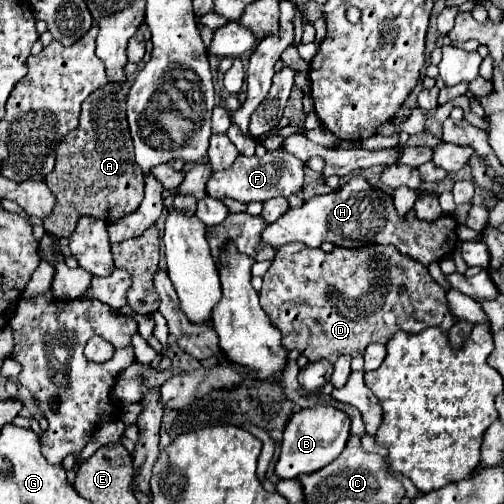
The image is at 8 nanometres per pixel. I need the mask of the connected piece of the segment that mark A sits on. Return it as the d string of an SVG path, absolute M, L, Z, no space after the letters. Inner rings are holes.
M107 84L83 102L79 126L61 140L55 170L45 176L45 184L57 200L53 212L43 218L45 232L69 238L83 216L111 224L139 208L143 200L143 170L135 162L133 140L125 120L125 96L127 88L123 84Z

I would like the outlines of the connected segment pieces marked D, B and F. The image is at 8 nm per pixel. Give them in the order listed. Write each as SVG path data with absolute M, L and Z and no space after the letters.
M293 242L293 244L287 244L287 246L281 246L273 258L273 264L271 268L267 270L267 274L263 276L263 288L259 292L259 300L261 300L261 306L265 308L265 314L269 316L269 320L273 320L271 324L275 328L279 328L281 332L281 342L283 342L283 348L287 350L299 350L303 356L309 358L309 362L315 362L315 360L329 360L331 364L343 356L343 354L351 354L351 356L363 356L365 348L373 342L379 342L379 344L387 344L387 340L403 330L407 334L417 334L425 328L431 328L431 326L437 326L441 328L443 332L449 332L449 328L455 324L449 308L447 308L447 300L445 300L445 290L431 278L431 274L427 272L427 268L423 264L417 264L415 260L409 260L405 256L401 256L395 248L389 248L389 246L377 246L377 248L335 248L333 252L323 252L321 248L309 248L301 242Z
M317 404L313 408L303 408L291 416L283 432L283 446L281 456L275 466L277 478L297 478L301 474L315 472L329 462L333 462L345 448L349 440L349 416L337 408Z
M283 148L267 152L265 156L243 156L239 154L237 160L223 172L213 172L207 180L205 192L211 198L233 198L243 204L249 202L265 202L275 196L291 196L299 194L305 178L305 164L297 160L293 154L285 152Z

